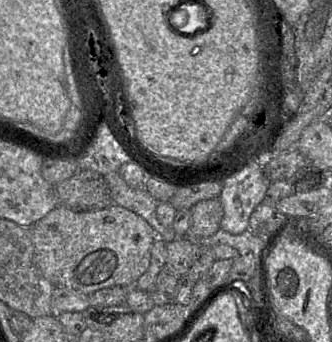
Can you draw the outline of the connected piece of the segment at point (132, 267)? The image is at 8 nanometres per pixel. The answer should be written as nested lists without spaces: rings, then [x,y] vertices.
[[[112,203],[94,211],[73,211],[57,205],[31,228],[34,263],[55,288],[83,295],[113,286],[134,287],[150,265],[156,235],[148,222],[136,213]]]

